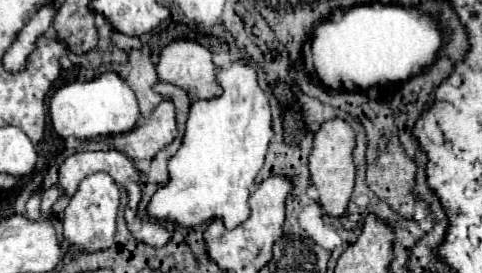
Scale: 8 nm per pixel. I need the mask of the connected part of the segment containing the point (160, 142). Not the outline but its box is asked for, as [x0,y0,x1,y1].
[75,100,177,162]

